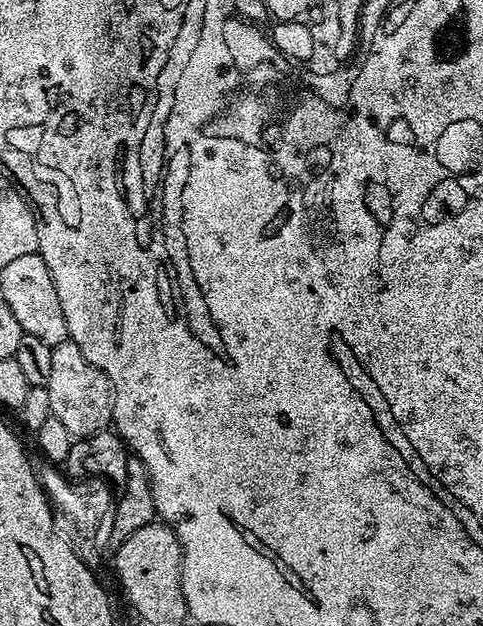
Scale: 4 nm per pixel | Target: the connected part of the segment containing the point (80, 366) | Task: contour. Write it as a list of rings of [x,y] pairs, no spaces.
[[[69,341],[52,347],[52,369],[48,373],[48,402],[52,404],[51,415],[56,417],[56,421],[64,424],[64,429],[73,435],[75,439],[83,439],[97,431],[105,431],[111,426],[114,417],[114,386],[110,379],[74,343]]]

